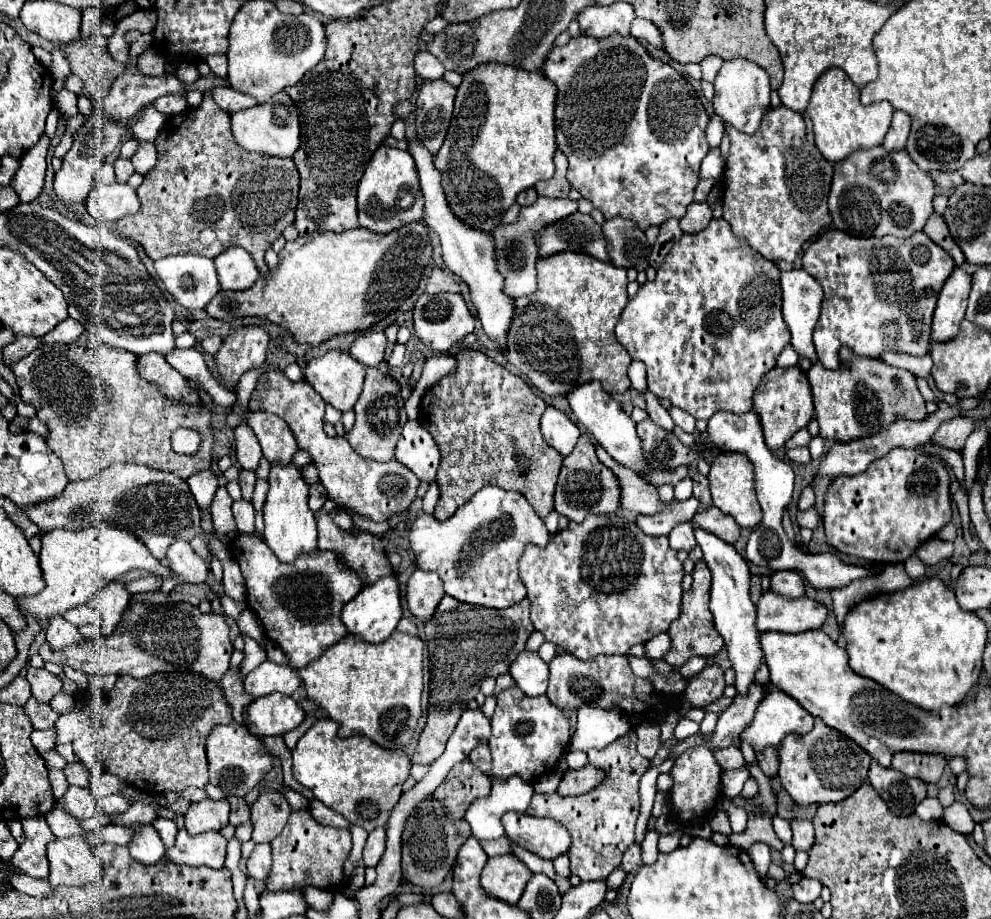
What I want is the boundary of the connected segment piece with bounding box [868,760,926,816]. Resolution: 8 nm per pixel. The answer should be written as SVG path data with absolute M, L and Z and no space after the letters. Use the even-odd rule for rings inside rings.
M876 760L870 764L868 778L896 816L910 816L926 796L926 784L922 780L908 778L894 768L882 768Z

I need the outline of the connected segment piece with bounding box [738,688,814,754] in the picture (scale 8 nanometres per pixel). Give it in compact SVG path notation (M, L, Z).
M772 688L772 690L764 696L764 700L760 700L752 724L750 724L748 728L744 728L744 732L740 734L738 742L740 742L740 744L742 744L742 742L748 742L756 754L762 754L766 748L778 748L786 734L790 734L790 732L808 734L808 732L812 730L812 726L814 726L812 714L808 714L794 698L790 698L790 696L784 694L782 690Z

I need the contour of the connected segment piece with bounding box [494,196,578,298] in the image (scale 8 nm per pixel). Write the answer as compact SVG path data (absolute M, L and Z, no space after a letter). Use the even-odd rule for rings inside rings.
M538 198L532 206L526 206L522 208L520 212L520 218L516 224L508 224L508 226L500 226L498 230L494 230L494 238L496 238L496 250L498 250L498 264L500 264L500 272L506 280L506 294L508 296L514 296L514 298L520 298L520 296L528 296L536 290L536 260L538 260L538 254L536 254L536 234L542 226L554 222L554 220L560 220L560 218L566 218L570 214L574 214L578 210L578 204L570 198Z

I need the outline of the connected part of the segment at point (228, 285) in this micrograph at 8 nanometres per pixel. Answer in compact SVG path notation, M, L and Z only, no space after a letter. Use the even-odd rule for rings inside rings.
M230 248L214 258L216 274L224 290L246 290L258 280L258 270L250 254L242 248Z

